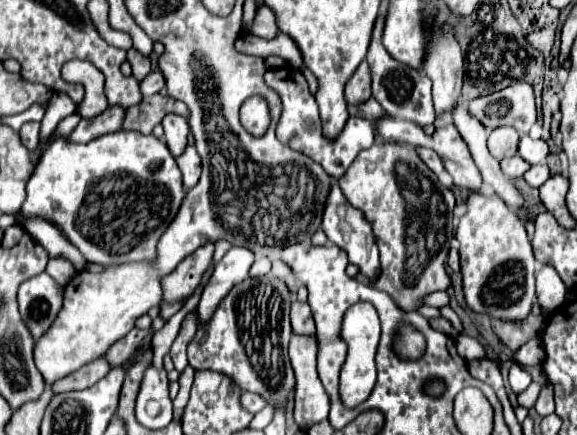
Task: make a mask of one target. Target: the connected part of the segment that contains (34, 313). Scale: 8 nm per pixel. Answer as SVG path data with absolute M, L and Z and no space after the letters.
M46 272L20 284L20 314L34 340L38 340L54 322L58 310L62 308L62 292L64 288Z

